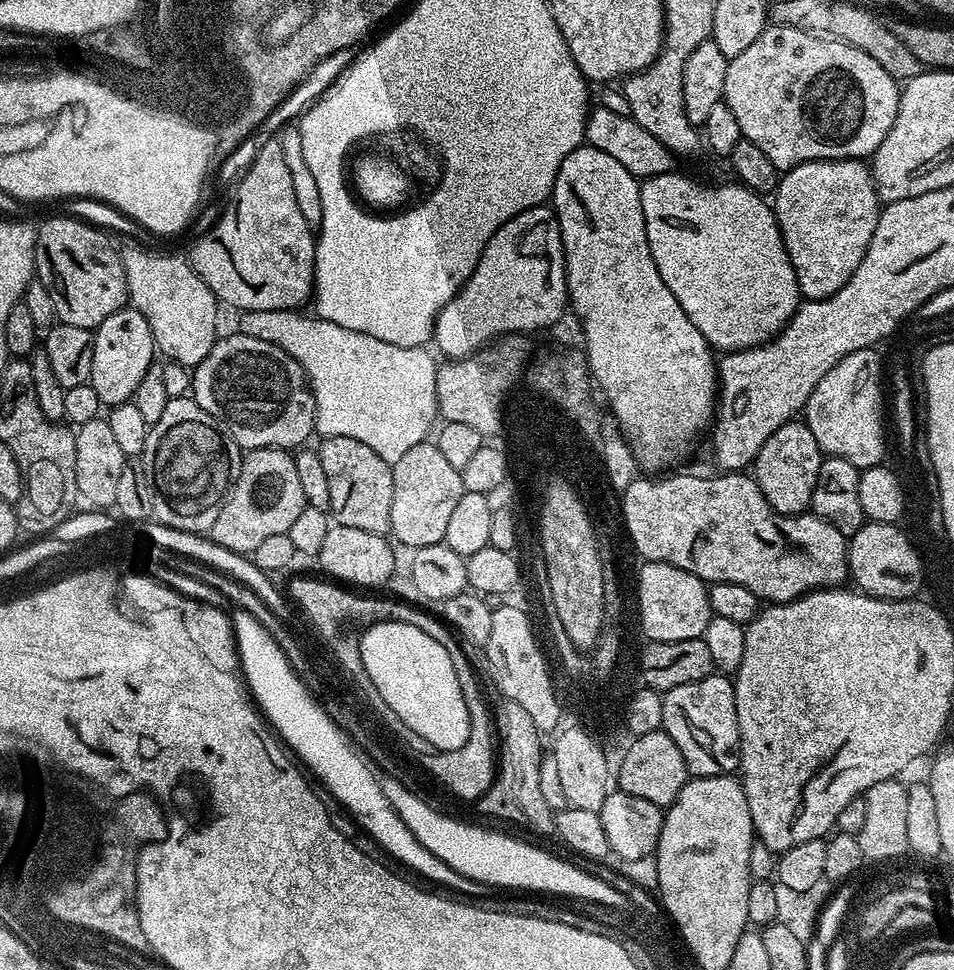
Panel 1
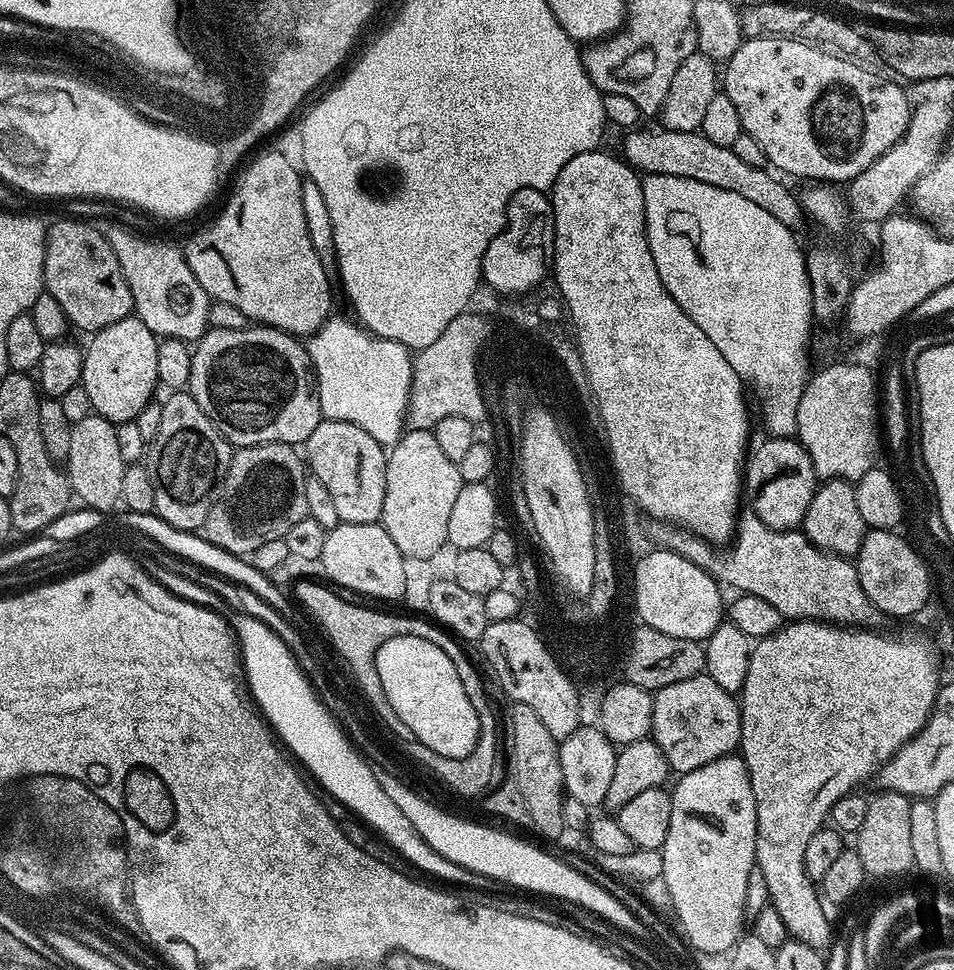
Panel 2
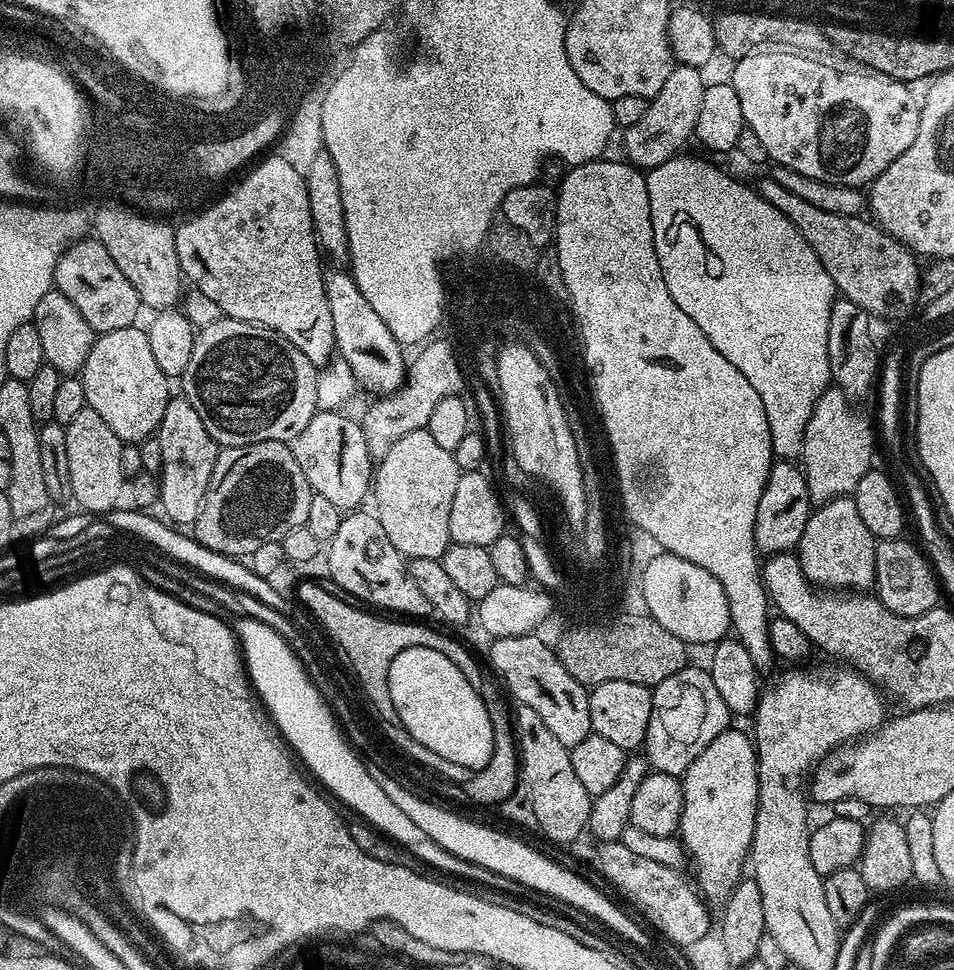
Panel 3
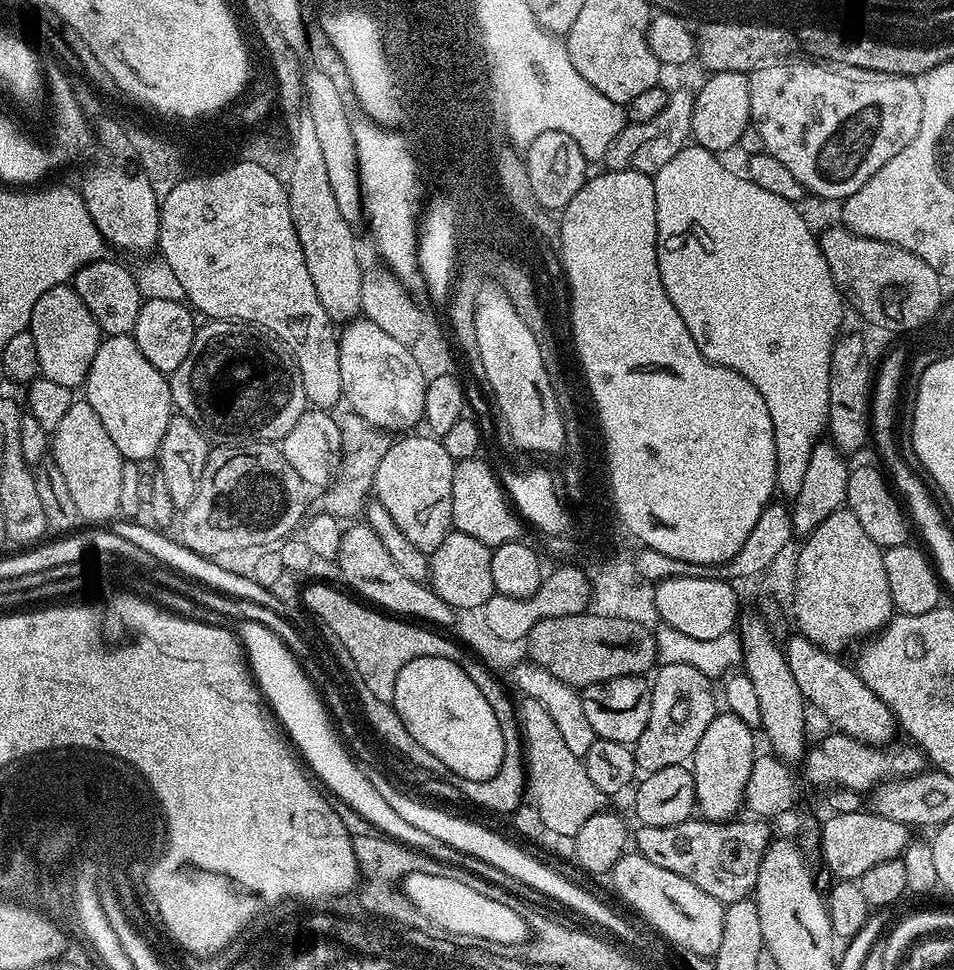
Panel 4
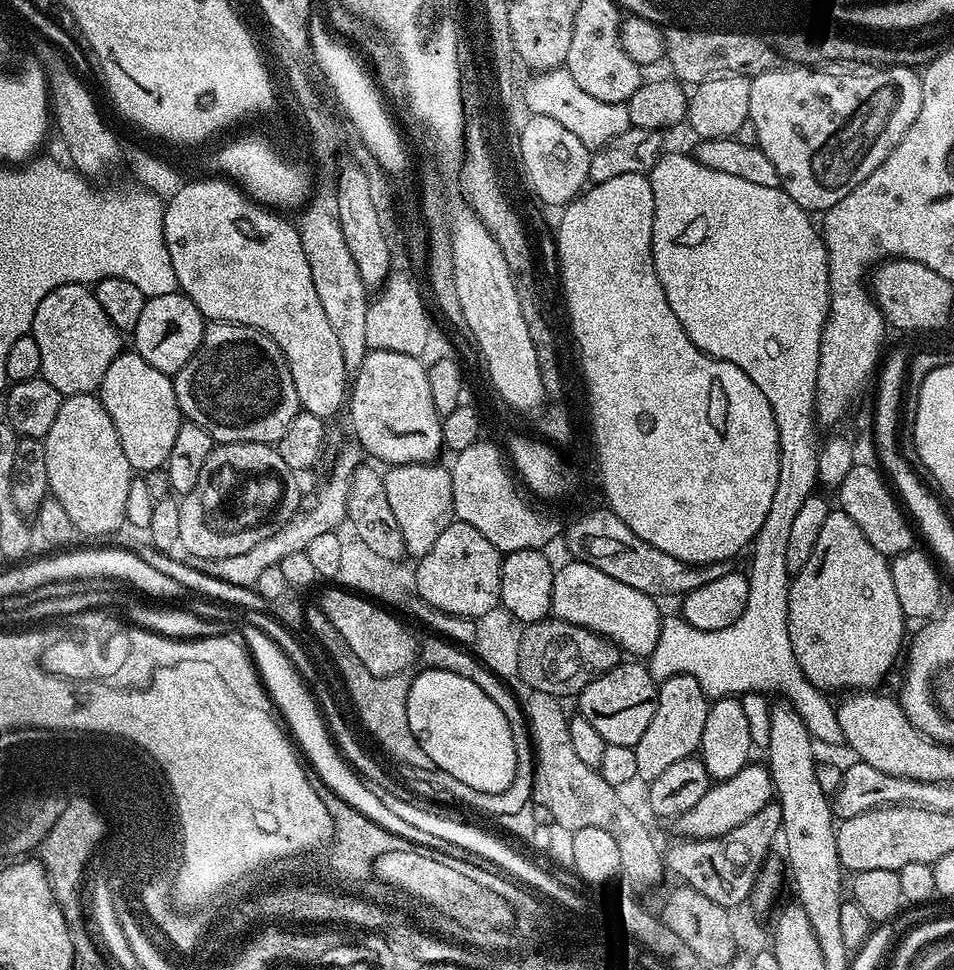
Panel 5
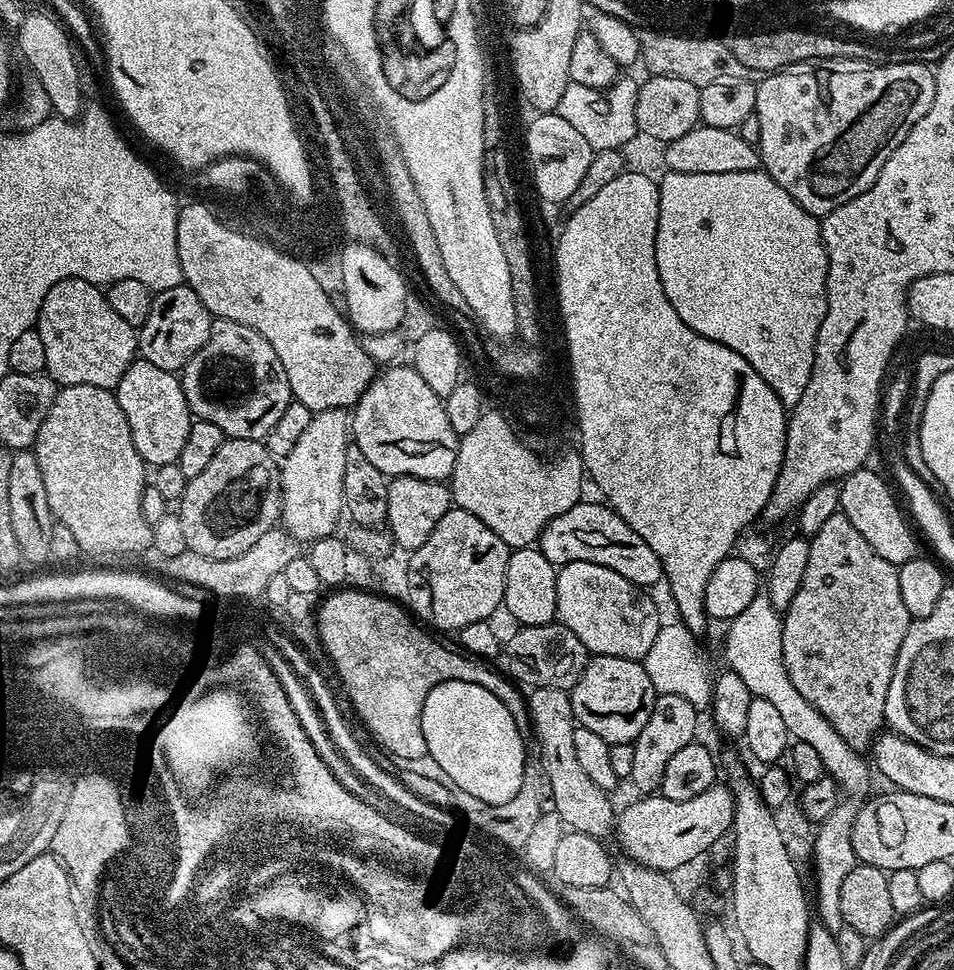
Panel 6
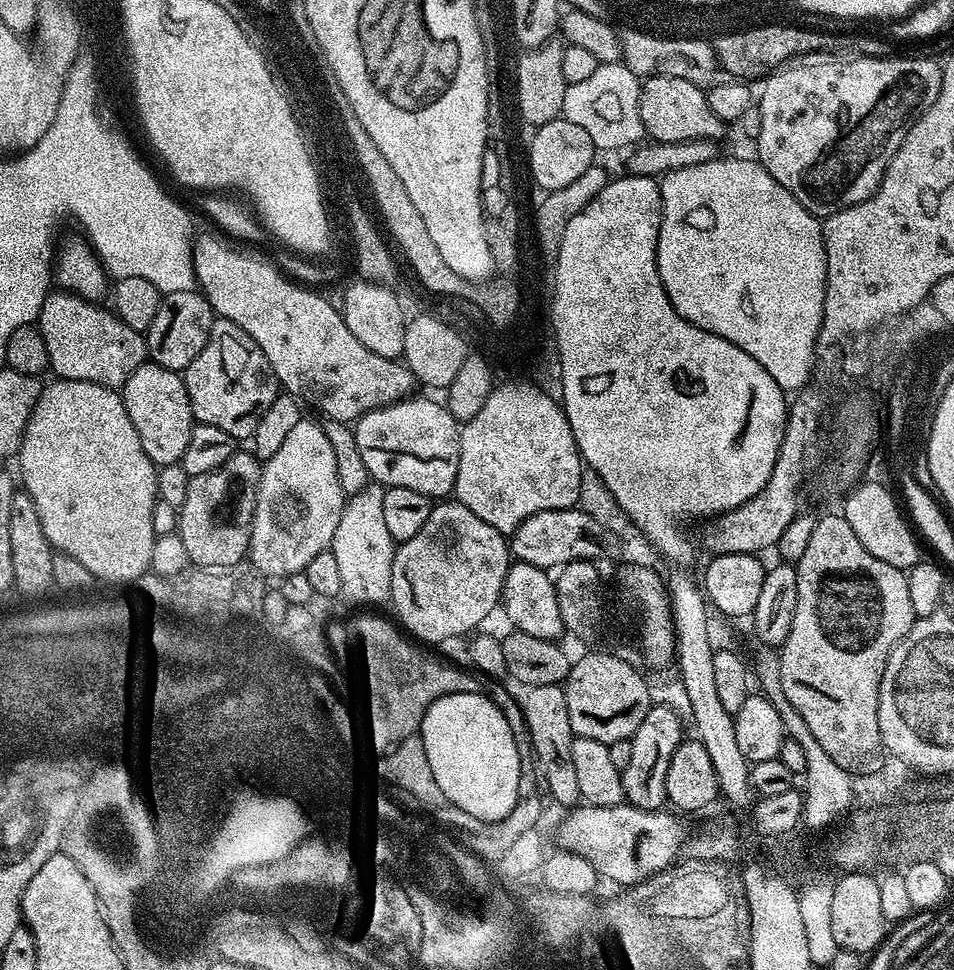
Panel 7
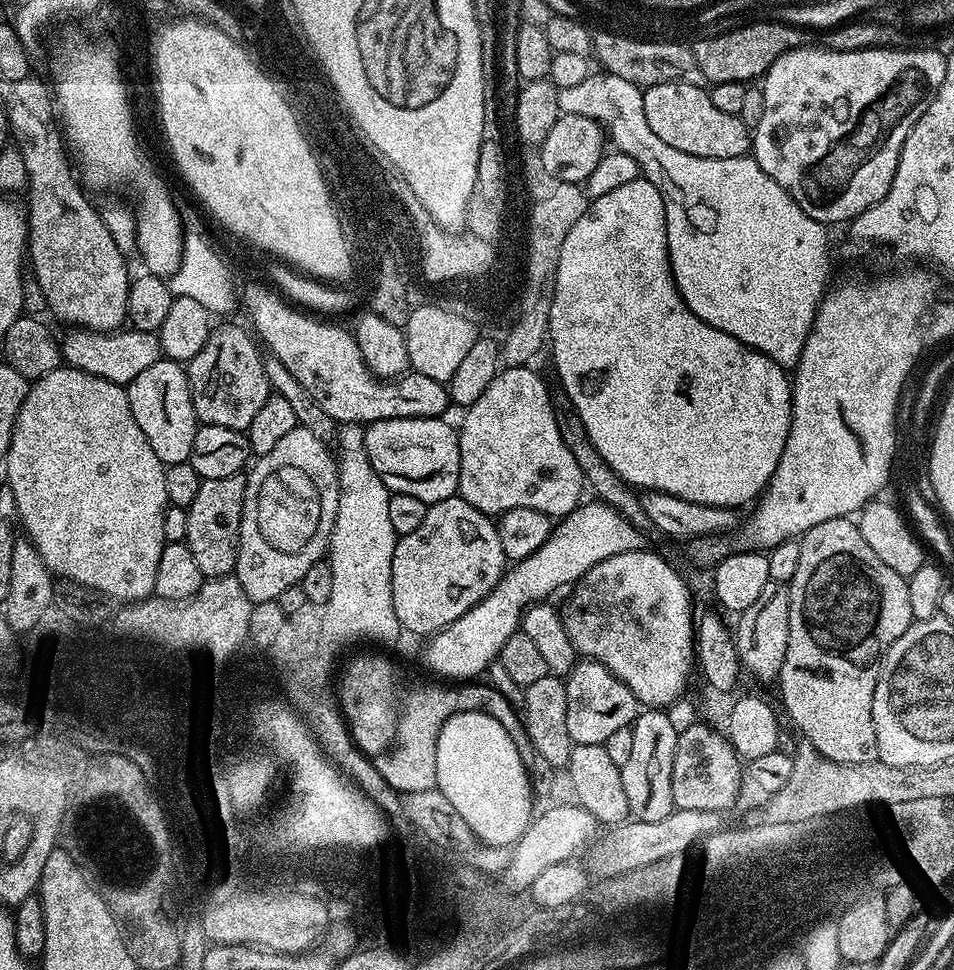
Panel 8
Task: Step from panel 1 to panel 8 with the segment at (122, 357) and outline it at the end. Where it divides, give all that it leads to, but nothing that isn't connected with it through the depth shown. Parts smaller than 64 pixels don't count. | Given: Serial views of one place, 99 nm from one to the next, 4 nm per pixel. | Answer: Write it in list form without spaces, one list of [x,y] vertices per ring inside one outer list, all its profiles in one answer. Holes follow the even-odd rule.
[[[162,358],[154,362],[154,366],[142,370],[138,378],[131,380],[126,385],[126,391],[134,422],[138,422],[138,430],[146,434],[150,450],[154,450],[154,454],[158,454],[158,458],[166,466],[185,463],[194,446],[194,434],[198,427],[185,365]]]

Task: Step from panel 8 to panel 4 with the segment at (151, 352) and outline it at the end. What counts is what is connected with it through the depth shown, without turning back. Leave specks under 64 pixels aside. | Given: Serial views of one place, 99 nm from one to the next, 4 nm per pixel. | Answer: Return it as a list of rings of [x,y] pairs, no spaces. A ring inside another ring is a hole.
[[[59,284],[46,290],[46,294],[34,302],[30,331],[34,343],[38,345],[40,376],[50,382],[58,382],[58,386],[79,389],[88,377],[102,339],[98,322],[94,322],[94,314],[86,310],[86,302],[82,302],[82,298],[78,298],[68,284]]]

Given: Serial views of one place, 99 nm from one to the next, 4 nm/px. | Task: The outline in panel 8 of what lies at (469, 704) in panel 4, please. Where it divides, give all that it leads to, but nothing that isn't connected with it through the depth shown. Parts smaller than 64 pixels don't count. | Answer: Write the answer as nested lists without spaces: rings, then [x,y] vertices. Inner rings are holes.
[[[455,713],[455,721],[440,735],[441,759],[435,787],[442,791],[470,826],[481,845],[513,845],[534,819],[534,791],[529,769],[519,758],[510,735],[490,714]]]

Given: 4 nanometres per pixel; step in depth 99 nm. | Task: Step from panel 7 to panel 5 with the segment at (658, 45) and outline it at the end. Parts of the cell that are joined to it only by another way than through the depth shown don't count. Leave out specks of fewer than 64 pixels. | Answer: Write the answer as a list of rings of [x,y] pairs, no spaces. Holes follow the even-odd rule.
[[[669,27],[663,33],[664,37],[664,55],[666,63],[672,67],[671,75],[679,83],[685,86],[695,86],[702,82],[710,82],[714,78],[738,78],[747,76],[749,78],[758,74],[771,72],[778,64],[778,53],[771,43],[768,44],[763,35],[753,34],[751,32],[734,32],[725,30],[725,32],[690,32],[687,27]]]

